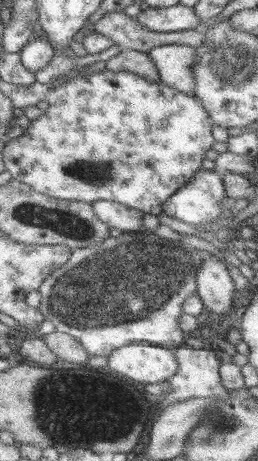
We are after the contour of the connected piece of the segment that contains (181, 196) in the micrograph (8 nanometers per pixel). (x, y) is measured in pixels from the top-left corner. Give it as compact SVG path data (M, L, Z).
M215 169L199 170L186 186L162 205L164 212L195 226L225 217L227 213L222 211L222 201L228 195L222 176Z

